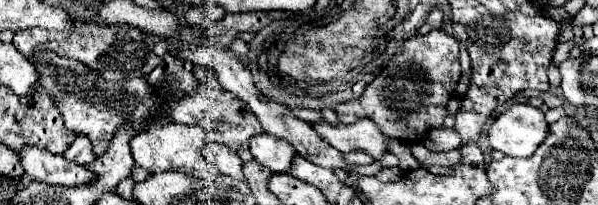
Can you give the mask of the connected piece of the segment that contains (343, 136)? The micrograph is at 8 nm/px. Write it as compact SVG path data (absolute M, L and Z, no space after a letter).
M321 118L313 122L313 130L317 130L317 134L339 152L361 150L373 156L375 160L379 160L387 152L385 148L389 144L389 138L385 138L379 126L375 126L369 118L363 118L353 124L331 124Z

